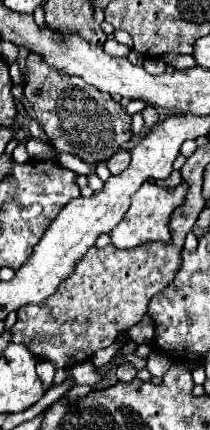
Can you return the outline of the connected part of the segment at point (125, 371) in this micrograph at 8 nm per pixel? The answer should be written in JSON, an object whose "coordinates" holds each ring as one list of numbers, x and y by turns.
{"coordinates":[[124,362,124,364,118,366,116,376,118,376,120,382,132,382,136,378,136,368,130,362]]}

